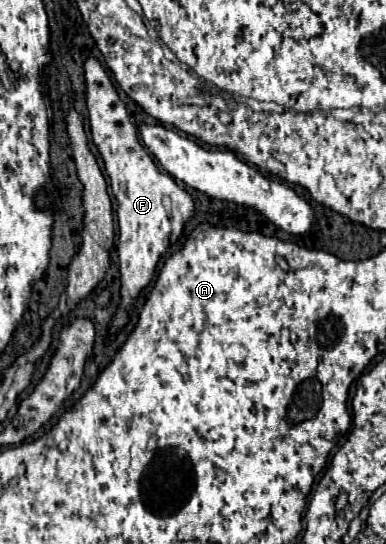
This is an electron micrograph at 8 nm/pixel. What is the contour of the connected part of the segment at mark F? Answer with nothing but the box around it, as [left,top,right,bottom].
[85,58,193,330]

